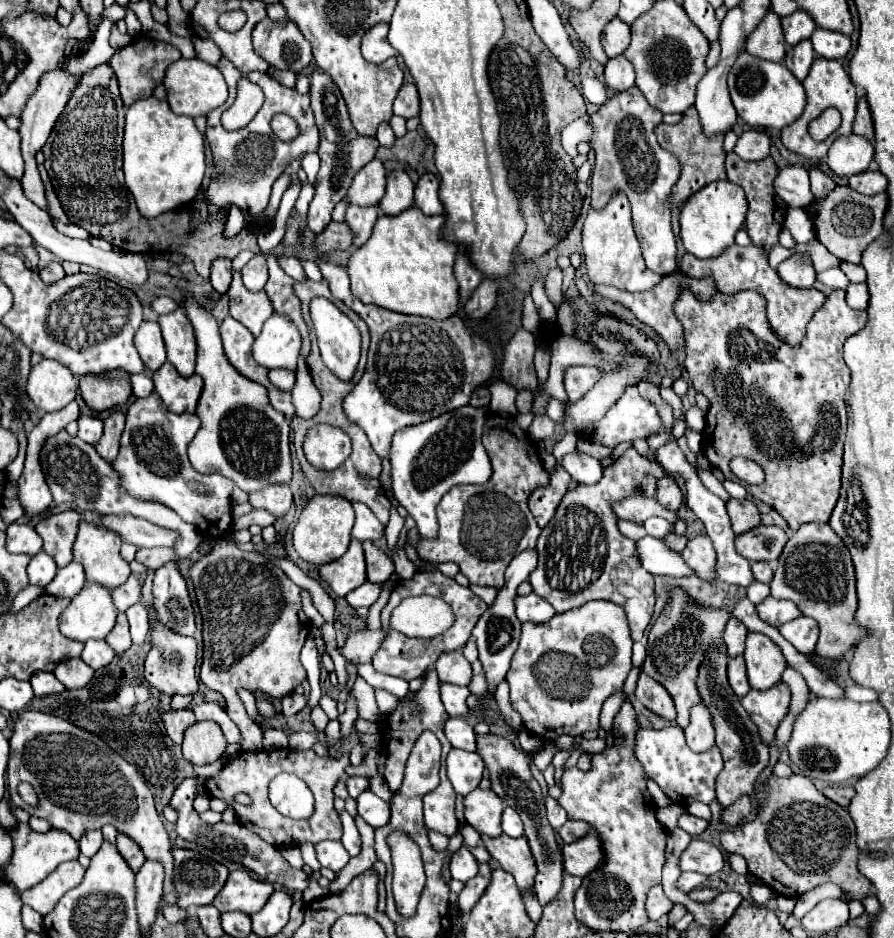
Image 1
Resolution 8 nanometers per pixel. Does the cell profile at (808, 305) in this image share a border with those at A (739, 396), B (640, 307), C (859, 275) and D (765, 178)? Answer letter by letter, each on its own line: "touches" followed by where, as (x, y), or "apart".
A: touches (767, 317)
B: touches (701, 278)
C: apart
D: touches (760, 247)

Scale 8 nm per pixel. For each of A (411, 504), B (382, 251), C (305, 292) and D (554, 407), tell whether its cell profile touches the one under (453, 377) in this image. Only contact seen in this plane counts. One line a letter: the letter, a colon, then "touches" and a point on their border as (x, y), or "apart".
A: touches (422, 422)
B: touches (390, 308)
C: touches (333, 295)
D: apart

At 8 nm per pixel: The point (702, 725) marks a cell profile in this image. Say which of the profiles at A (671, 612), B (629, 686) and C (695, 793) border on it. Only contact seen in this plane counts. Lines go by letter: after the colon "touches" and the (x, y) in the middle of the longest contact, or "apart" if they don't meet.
A: touches (690, 715)
B: apart
C: touches (690, 748)

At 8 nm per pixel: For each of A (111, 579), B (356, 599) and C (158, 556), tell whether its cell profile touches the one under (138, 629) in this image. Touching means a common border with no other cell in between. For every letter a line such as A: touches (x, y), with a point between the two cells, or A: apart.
A: apart
B: apart
C: apart

